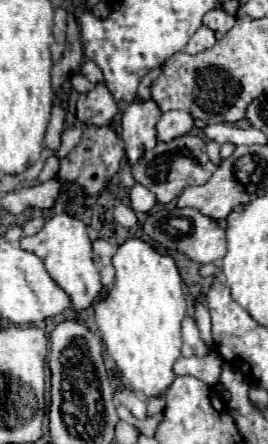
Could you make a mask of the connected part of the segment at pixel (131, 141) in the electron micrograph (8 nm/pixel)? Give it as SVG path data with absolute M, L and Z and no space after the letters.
M151 98L145 102L133 102L123 112L121 136L131 164L135 164L145 150L151 150L157 144L155 126L159 118L161 118L161 108Z

